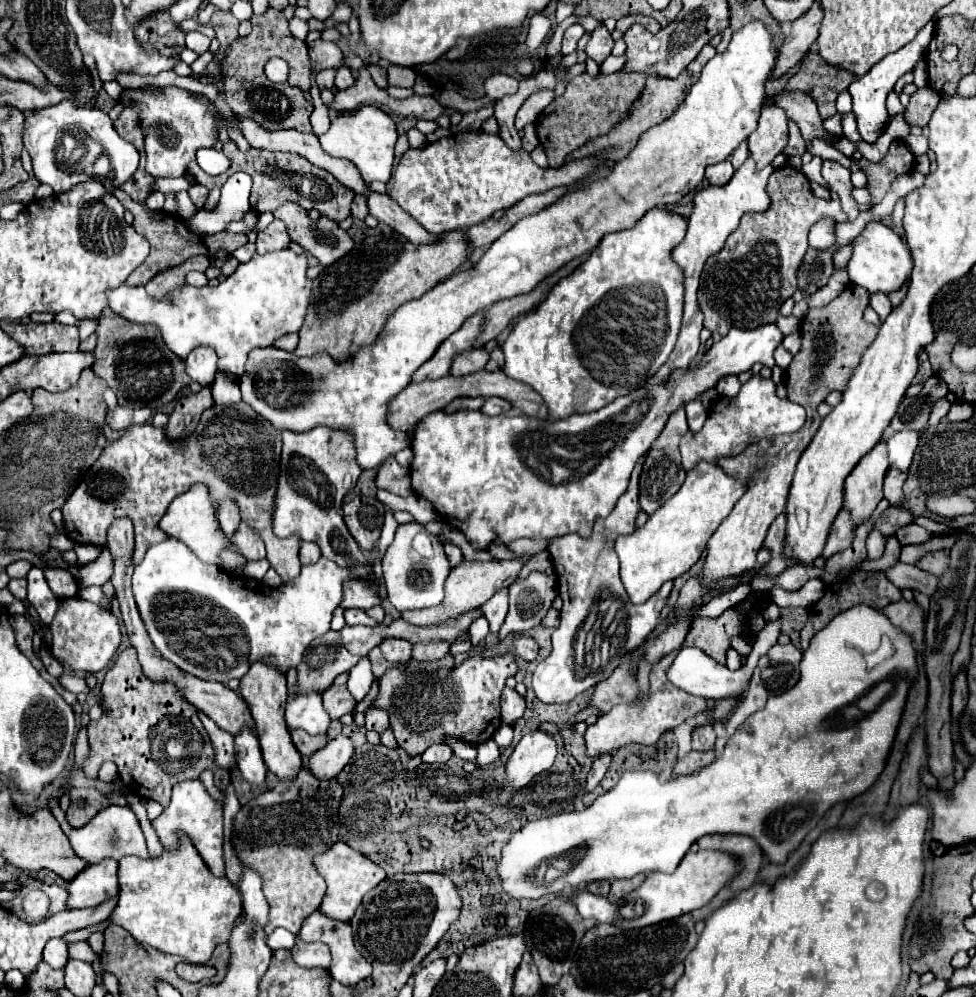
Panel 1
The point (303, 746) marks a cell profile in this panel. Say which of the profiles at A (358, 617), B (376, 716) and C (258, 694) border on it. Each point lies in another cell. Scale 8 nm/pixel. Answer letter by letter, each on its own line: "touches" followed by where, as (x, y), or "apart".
A: apart
B: apart
C: touches (294, 744)

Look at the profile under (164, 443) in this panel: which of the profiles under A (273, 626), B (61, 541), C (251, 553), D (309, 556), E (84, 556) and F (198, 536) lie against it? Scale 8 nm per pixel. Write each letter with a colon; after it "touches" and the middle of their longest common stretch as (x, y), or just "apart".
A: touches (149, 547)
B: touches (68, 536)
C: touches (260, 536)
D: touches (298, 553)
E: touches (88, 543)
F: touches (179, 495)

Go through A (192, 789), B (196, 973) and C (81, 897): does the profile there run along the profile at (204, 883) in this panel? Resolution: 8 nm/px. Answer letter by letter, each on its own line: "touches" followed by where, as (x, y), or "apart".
A: touches (196, 851)
B: touches (194, 963)
C: touches (117, 880)

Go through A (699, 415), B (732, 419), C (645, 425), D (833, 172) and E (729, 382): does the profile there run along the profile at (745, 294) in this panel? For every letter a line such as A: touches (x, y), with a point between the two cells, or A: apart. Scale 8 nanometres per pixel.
A: apart
B: apart
C: touches (746, 328)
D: touches (841, 207)
E: apart

